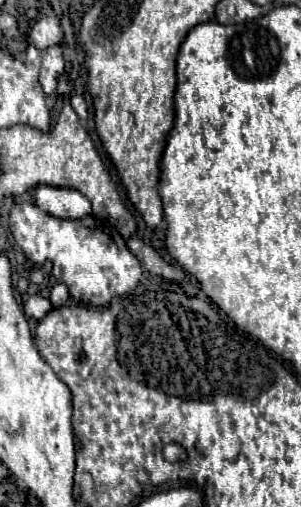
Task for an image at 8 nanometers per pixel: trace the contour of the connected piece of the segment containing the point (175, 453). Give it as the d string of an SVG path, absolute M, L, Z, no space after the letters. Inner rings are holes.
M169 443L163 451L165 459L171 461L171 463L179 463L179 461L185 461L185 449L179 445L179 443Z

